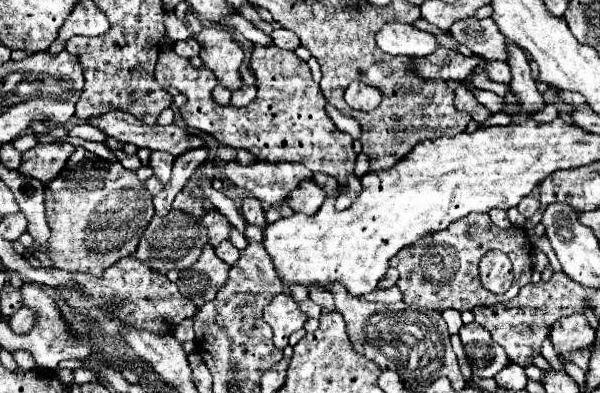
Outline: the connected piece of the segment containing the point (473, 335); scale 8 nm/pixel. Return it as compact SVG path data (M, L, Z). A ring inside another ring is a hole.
M479 323L463 325L459 329L459 337L463 341L471 369L477 377L495 377L503 367L513 363L503 347L499 347L491 339L489 331L479 327Z

